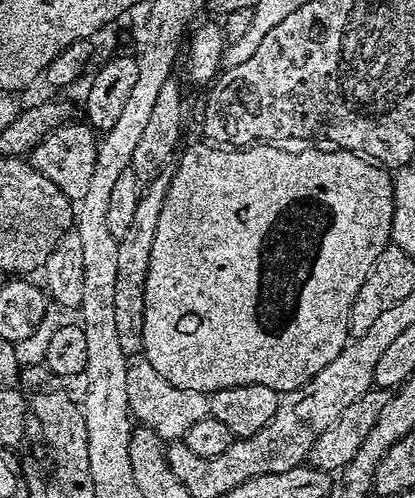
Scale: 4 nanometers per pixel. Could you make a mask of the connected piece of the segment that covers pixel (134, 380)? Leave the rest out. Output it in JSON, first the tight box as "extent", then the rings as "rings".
{"extent":[126,356,210,440],"rings":[[[143,356],[133,357],[129,361],[128,371],[126,372],[126,396],[128,397],[128,409],[133,419],[139,425],[150,428],[162,440],[183,439],[184,434],[190,432],[190,428],[194,428],[194,424],[198,424],[200,420],[209,417],[210,414],[209,395],[197,390],[178,388],[174,384],[162,380],[162,376],[158,376],[158,372],[154,372],[154,368],[150,365],[148,359]]]}

